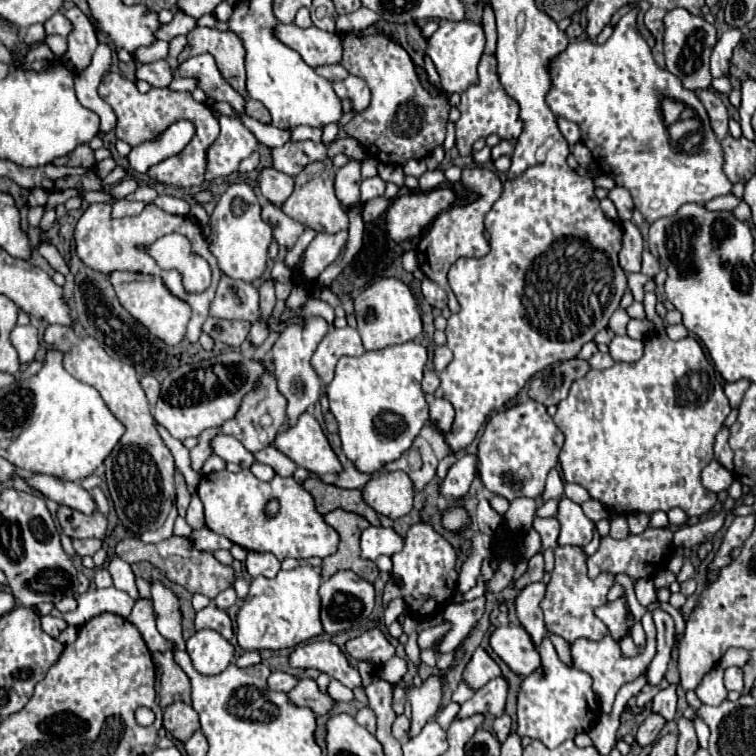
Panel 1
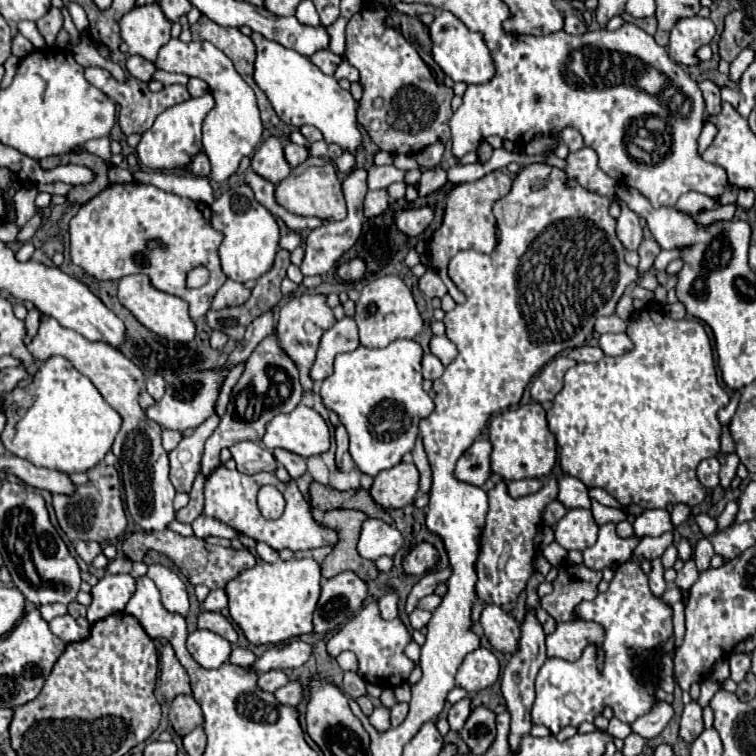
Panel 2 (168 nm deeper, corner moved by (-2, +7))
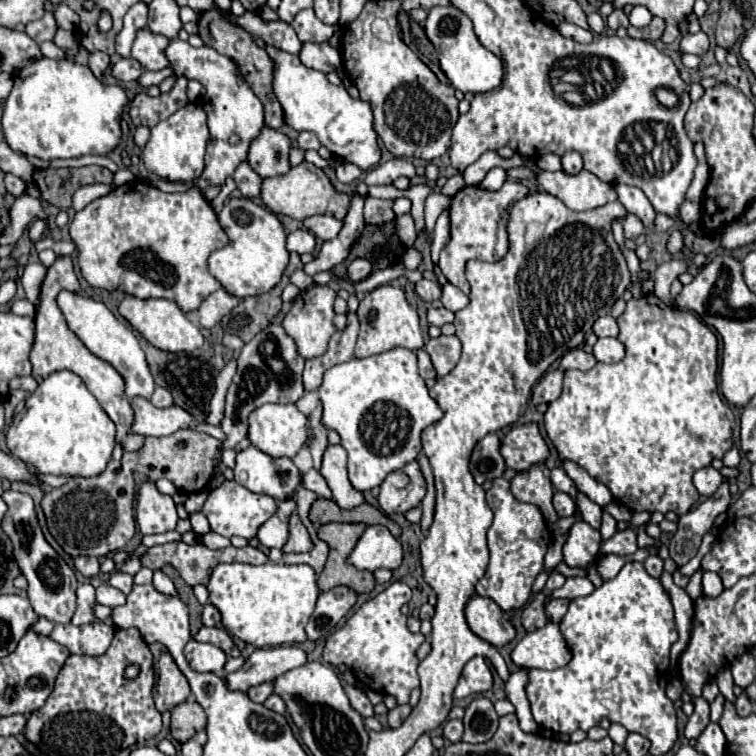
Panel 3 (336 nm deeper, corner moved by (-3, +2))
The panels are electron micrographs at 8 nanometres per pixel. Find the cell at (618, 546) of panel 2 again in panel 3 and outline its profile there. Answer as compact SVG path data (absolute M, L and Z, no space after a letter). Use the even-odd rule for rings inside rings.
M604 513L604 517L602 517L602 527L600 527L600 533L602 533L602 541L610 539L610 537L612 537L616 531L618 531L618 523L616 523L616 519L614 519L612 515Z

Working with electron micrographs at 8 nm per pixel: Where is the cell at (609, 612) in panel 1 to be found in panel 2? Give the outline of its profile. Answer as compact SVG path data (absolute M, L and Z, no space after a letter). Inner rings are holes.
M627 560L625 564L619 564L615 568L615 574L609 582L607 592L599 594L595 600L591 602L581 602L575 608L575 616L587 622L597 622L603 626L605 630L605 640L603 640L603 666L599 668L597 664L597 646L587 646L583 650L583 656L575 662L567 662L567 660L559 660L559 658L549 658L539 674L537 674L537 682L535 682L535 690L537 690L537 698L531 710L533 716L533 724L543 724L551 730L551 734L557 734L561 728L565 726L579 726L581 722L593 722L595 716L599 716L603 712L605 706L611 706L615 716L621 722L635 722L639 716L647 714L655 704L657 704L657 674L653 668L653 660L655 660L655 652L661 646L661 642L665 642L669 636L673 636L673 604L682 599L683 593L677 586L669 587L663 596L655 596L649 590L649 582L647 582L647 574L643 572L641 564L637 560Z

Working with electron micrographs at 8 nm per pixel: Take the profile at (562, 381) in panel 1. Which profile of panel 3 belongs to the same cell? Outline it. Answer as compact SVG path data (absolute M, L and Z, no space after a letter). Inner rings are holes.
M560 369L548 371L540 379L540 383L532 389L532 403L540 405L540 403L550 403L558 399L562 393L562 379L564 379L564 373Z

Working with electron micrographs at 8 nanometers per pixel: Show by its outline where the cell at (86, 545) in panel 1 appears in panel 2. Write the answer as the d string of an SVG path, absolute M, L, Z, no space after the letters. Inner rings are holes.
M77 542L75 550L87 564L91 564L97 554L101 554L101 546L97 542Z

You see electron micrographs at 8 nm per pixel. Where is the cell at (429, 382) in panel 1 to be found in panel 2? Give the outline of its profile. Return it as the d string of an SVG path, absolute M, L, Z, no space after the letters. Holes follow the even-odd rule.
M425 354L421 366L423 366L423 378L427 378L427 380L441 378L441 374L445 370L445 366L441 364L441 360L437 356L433 356L433 354Z

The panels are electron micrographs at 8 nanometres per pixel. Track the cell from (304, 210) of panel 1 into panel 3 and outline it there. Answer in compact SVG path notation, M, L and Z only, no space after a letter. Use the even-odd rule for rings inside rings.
M300 163L292 167L286 175L282 177L268 177L262 183L262 201L264 205L274 211L288 215L292 219L306 219L312 215L332 215L336 219L344 219L350 207L350 197L346 193L340 193L334 189L330 179L322 169L318 169L312 163Z

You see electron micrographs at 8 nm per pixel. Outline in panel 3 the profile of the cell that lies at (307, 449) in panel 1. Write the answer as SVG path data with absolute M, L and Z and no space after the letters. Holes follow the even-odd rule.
M262 405L250 415L250 433L248 439L254 447L264 451L270 457L288 457L292 459L308 443L308 417L298 411L296 405Z

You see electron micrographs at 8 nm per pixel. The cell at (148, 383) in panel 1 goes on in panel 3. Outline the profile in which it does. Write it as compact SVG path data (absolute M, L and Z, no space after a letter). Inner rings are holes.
M156 387L150 401L154 403L154 407L170 407L170 405L172 405L172 395L170 395L170 391L164 389L164 387Z

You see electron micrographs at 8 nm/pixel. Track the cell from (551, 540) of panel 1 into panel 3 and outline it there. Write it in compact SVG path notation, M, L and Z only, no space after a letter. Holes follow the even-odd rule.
M556 491L556 493L554 493L554 509L556 509L556 513L558 513L560 517L570 517L570 515L574 515L576 505L574 505L574 501L572 501L570 495Z

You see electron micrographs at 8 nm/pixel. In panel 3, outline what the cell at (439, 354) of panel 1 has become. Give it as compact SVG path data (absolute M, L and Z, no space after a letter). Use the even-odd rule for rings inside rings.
M440 335L436 339L430 339L424 345L424 351L432 357L438 377L444 377L446 373L450 373L454 369L454 365L460 359L460 339L456 335L452 335L452 337Z

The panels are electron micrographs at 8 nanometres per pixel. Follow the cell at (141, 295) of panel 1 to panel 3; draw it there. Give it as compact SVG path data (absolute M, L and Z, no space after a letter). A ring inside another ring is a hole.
M126 295L118 311L134 329L138 329L144 335L148 343L152 343L158 349L176 353L176 351L194 351L202 347L200 329L194 323L190 323L190 319L182 313L182 309L170 299L138 299L138 297Z

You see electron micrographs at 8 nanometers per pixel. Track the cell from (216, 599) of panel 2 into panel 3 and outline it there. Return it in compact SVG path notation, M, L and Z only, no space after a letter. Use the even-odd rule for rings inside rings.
M212 603L204 605L204 611L202 611L202 623L204 623L206 627L220 625L220 619L222 619L222 615L220 615L220 611L218 611Z

